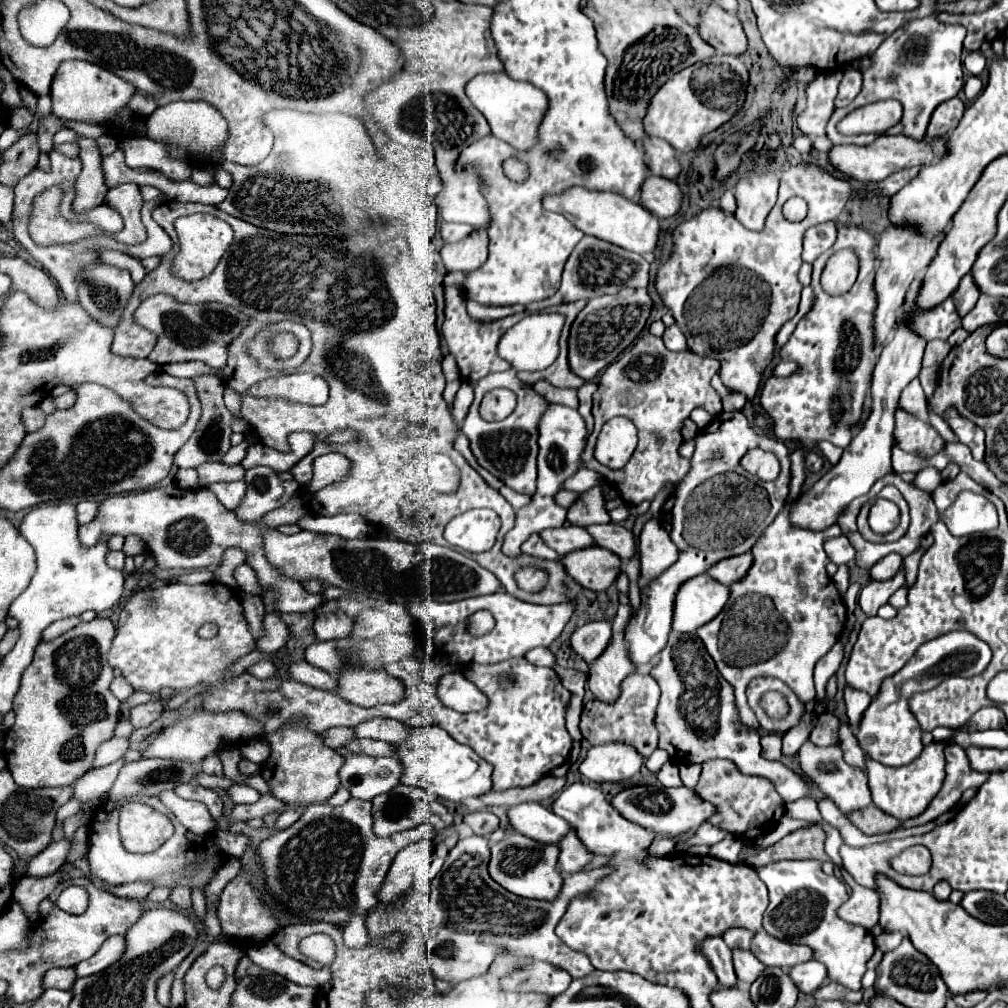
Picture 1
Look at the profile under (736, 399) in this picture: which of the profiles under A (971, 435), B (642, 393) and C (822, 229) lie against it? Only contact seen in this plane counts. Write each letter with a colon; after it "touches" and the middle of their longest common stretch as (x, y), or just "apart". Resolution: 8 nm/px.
A: apart
B: touches (717, 391)
C: apart

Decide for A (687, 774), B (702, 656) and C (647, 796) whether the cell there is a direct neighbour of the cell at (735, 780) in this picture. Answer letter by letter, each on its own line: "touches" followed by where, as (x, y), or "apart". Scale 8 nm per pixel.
A: touches (698, 777)
B: touches (749, 774)
C: touches (706, 800)

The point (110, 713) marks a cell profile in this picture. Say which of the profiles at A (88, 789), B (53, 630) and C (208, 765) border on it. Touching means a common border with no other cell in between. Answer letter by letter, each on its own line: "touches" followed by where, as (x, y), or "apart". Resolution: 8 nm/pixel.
A: touches (82, 775)
B: touches (61, 634)
C: apart

